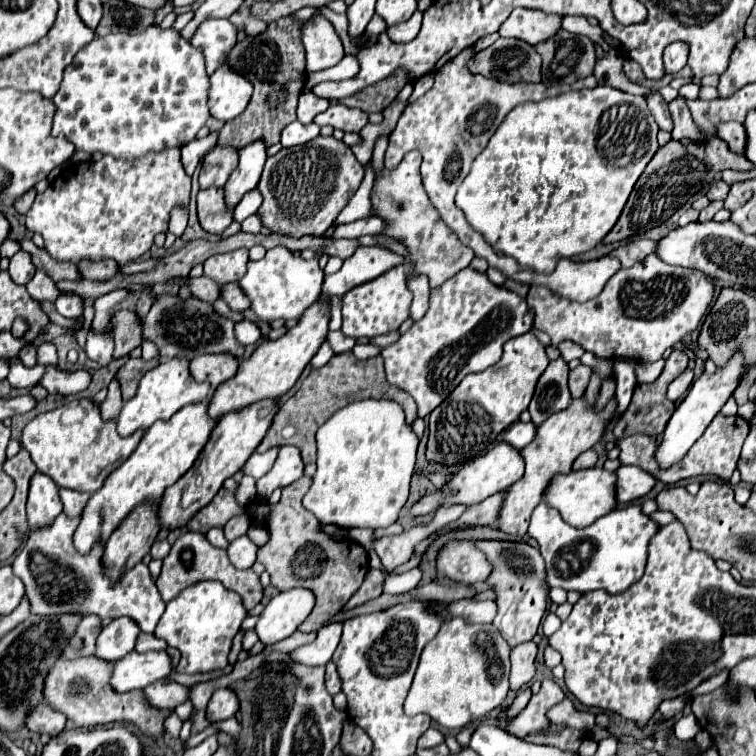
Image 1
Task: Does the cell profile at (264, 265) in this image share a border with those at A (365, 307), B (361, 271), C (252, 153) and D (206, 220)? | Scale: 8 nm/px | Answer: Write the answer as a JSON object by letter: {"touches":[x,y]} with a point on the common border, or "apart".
{"A":"apart","B":{"touches":[322,284]},"C":"apart","D":"apart"}

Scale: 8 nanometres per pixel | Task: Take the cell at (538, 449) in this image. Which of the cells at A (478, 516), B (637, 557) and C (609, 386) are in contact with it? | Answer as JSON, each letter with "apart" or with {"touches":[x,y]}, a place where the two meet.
{"A":{"touches":[502,506]},"B":{"touches":[530,516]},"C":{"touches":[604,404]}}

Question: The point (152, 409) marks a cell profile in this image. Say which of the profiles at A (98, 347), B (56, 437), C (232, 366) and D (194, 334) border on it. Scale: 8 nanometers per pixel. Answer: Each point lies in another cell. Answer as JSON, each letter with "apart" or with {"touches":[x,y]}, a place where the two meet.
{"A":"apart","B":{"touches":[127,435]},"C":{"touches":[197,379]},"D":{"touches":[175,357]}}

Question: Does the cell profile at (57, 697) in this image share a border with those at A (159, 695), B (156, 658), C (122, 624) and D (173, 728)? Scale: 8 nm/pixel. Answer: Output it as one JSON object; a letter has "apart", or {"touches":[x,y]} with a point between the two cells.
{"A":{"touches":[154,705]},"B":{"touches":[118,690]},"C":{"touches":[104,659]},"D":{"touches":[164,722]}}

